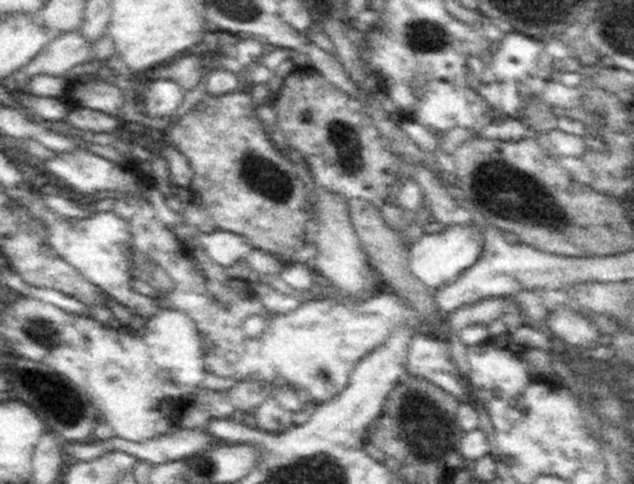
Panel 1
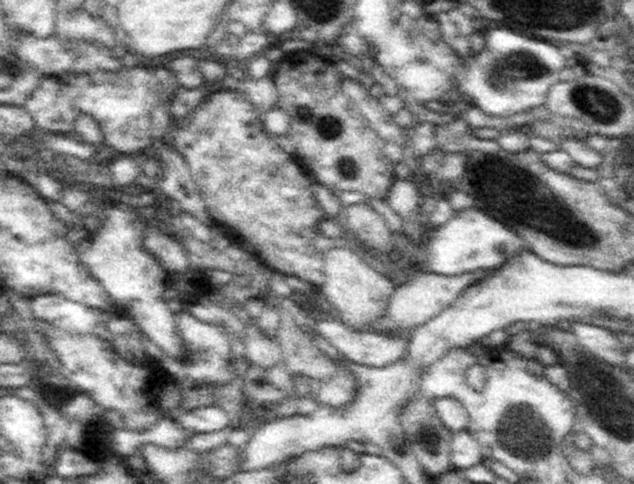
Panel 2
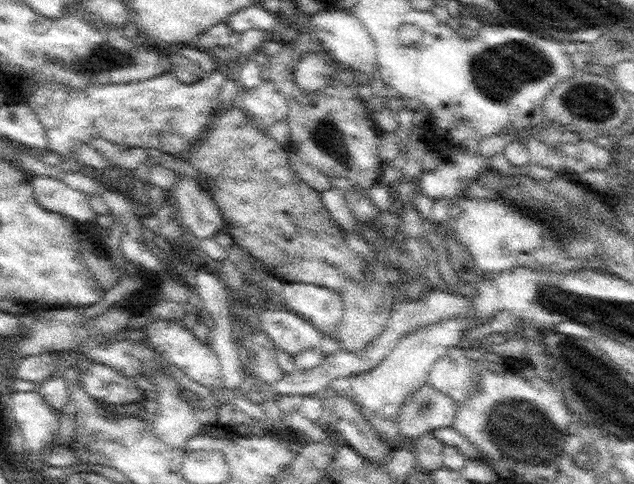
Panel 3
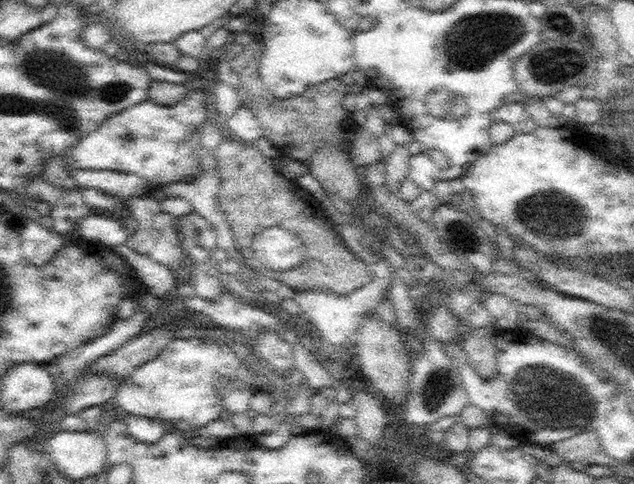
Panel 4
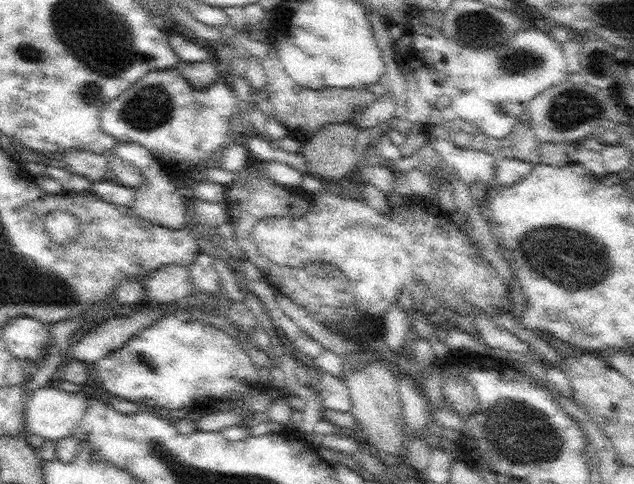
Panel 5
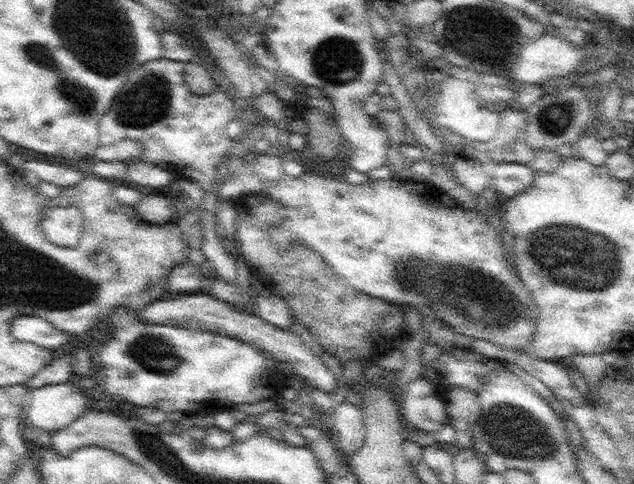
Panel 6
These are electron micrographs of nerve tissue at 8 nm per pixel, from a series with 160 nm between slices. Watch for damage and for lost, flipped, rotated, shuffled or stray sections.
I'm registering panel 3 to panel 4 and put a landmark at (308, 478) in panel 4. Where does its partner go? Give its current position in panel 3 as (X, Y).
(271, 474)

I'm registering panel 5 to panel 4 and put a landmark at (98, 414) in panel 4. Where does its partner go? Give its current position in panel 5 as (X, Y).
(73, 377)

